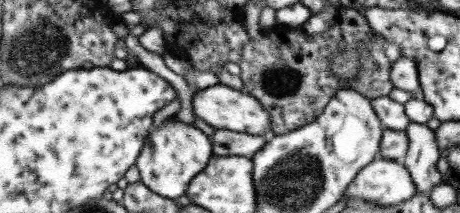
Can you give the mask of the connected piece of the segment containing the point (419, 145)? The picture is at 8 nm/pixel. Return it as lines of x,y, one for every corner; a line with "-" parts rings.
410,123
405,132
409,146
403,162
416,184
417,193
428,195
434,186
443,183
443,175
436,167
442,151
430,127

